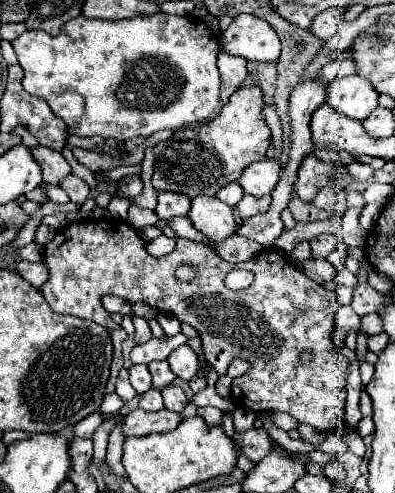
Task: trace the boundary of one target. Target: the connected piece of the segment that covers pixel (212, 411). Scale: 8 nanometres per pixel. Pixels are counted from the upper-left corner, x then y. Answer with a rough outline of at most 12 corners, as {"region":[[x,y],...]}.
{"region":[[213,406],[197,408],[197,414],[211,426],[221,424],[223,412]]}

